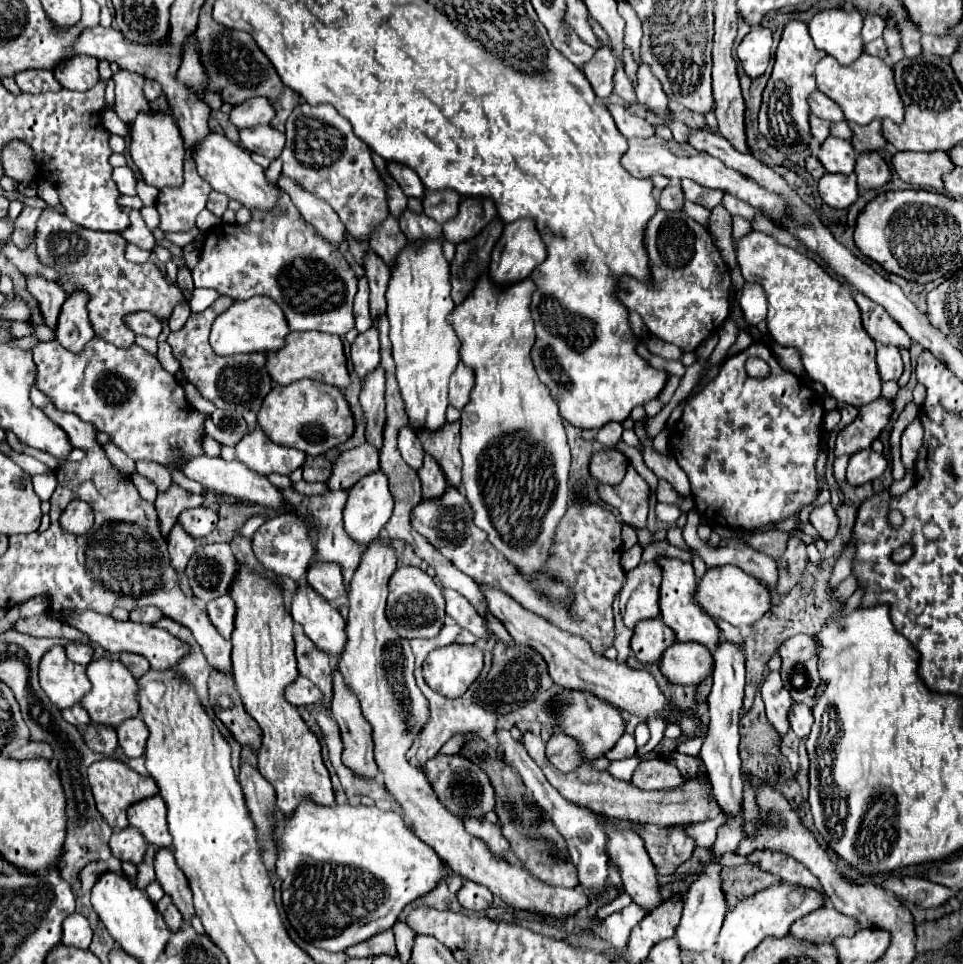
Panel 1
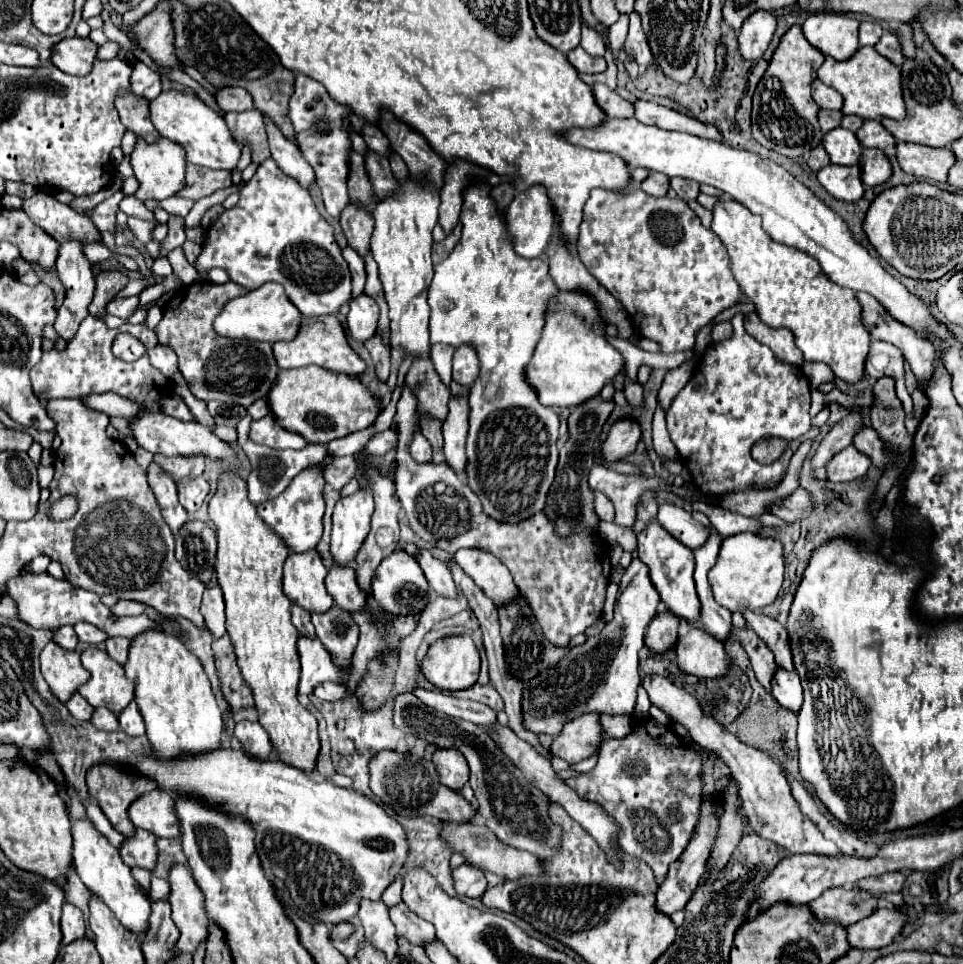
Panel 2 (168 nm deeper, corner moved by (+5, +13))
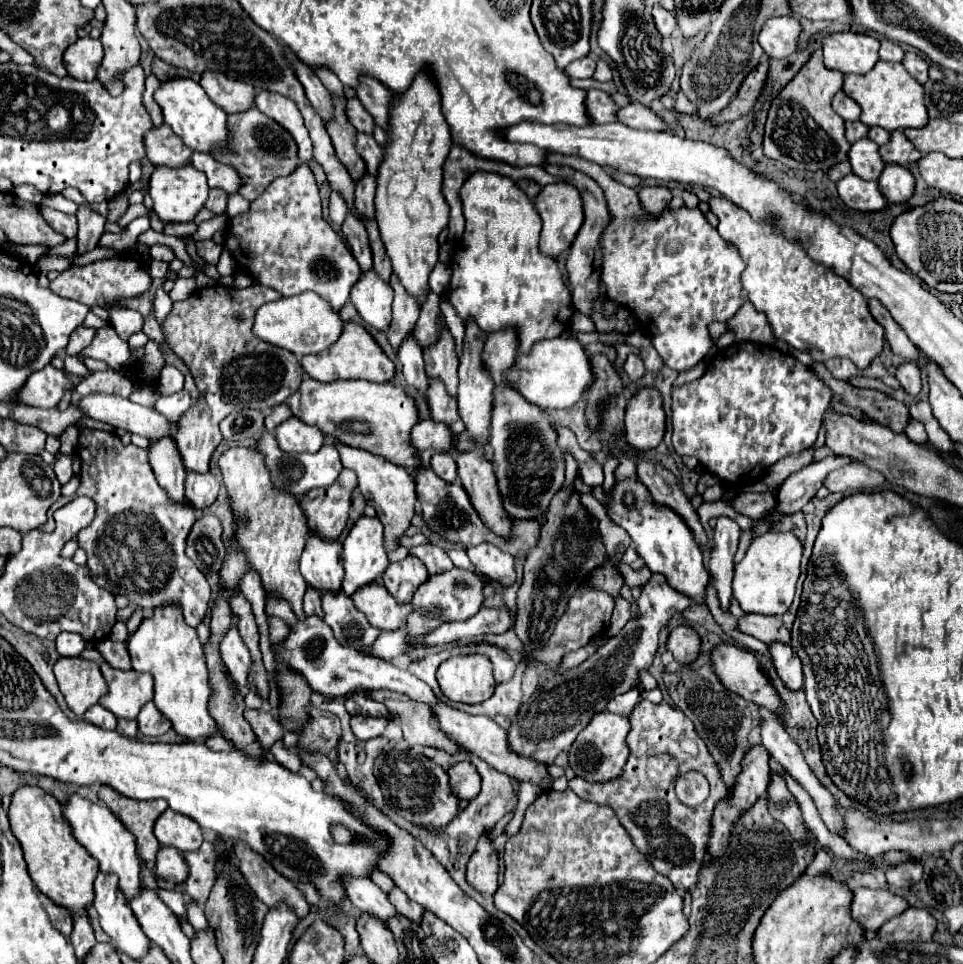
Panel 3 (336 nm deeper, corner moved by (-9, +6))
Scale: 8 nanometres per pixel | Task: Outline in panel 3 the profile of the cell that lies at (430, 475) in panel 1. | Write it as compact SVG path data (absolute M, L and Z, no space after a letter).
M429 378L429 388L427 388L427 400L431 406L431 416L435 422L443 422L447 424L453 434L459 434L465 430L463 420L459 418L459 410L457 410L457 400L455 396L447 394L443 382L439 378Z

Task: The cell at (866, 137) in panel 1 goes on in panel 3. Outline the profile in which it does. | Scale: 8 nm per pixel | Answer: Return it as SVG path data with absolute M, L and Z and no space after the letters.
M893 132L891 142L881 146L881 156L887 164L899 164L899 166L909 166L913 162L917 162L923 154L911 144L911 140L907 140L907 136L903 132Z

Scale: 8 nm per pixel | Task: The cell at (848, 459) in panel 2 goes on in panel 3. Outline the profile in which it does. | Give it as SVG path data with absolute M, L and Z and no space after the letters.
M861 462L845 464L825 478L823 486L829 492L859 492L859 490L873 490L885 482L885 476Z

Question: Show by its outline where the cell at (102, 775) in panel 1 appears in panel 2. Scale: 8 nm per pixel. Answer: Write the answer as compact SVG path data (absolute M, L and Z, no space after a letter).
M99 761L95 765L91 765L89 773L87 773L87 787L89 787L89 793L91 797L97 799L99 807L103 809L103 813L107 815L107 819L111 821L111 825L123 833L125 837L133 835L135 827L131 823L131 819L127 817L127 809L129 805L143 793L151 791L157 787L157 781L151 779L151 777L145 777L145 775L139 775L135 773L129 765L123 765L119 761Z

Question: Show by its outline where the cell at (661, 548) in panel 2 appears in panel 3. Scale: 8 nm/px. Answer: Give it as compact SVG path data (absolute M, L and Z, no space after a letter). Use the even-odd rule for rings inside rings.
M627 478L617 482L611 494L611 502L607 506L607 516L611 518L613 524L627 530L627 534L631 536L631 542L635 544L637 554L645 560L651 572L661 572L675 590L691 596L693 600L699 600L699 602L705 600L705 588L711 576L703 564L703 552L699 544L695 542L691 528L685 524L685 520L677 512L657 504L651 498L645 484L641 484L639 480L627 480ZM625 492L635 494L637 502L631 510L623 506Z

